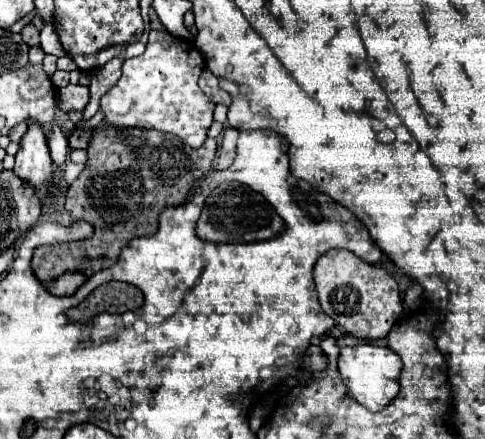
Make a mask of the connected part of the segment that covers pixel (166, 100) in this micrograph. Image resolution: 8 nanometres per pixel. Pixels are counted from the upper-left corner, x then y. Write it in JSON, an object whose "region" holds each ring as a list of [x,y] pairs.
{"region":[[[150,31],[146,51],[140,57],[126,59],[120,81],[106,95],[102,95],[100,109],[104,111],[104,121],[120,127],[142,127],[174,133],[180,135],[180,139],[190,147],[200,147],[206,141],[206,133],[212,125],[212,111],[214,111],[214,105],[198,87],[198,77],[202,69],[204,69],[204,57],[194,47],[194,43],[174,37],[168,31]]]}

